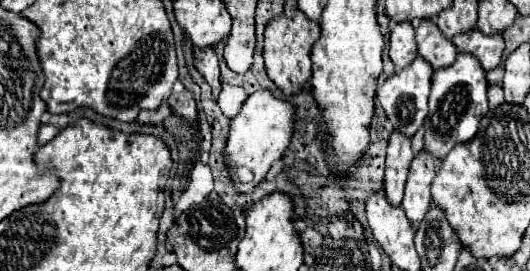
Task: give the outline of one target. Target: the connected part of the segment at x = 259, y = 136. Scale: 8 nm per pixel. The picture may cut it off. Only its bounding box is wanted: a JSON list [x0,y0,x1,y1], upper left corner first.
[224,90,294,194]

